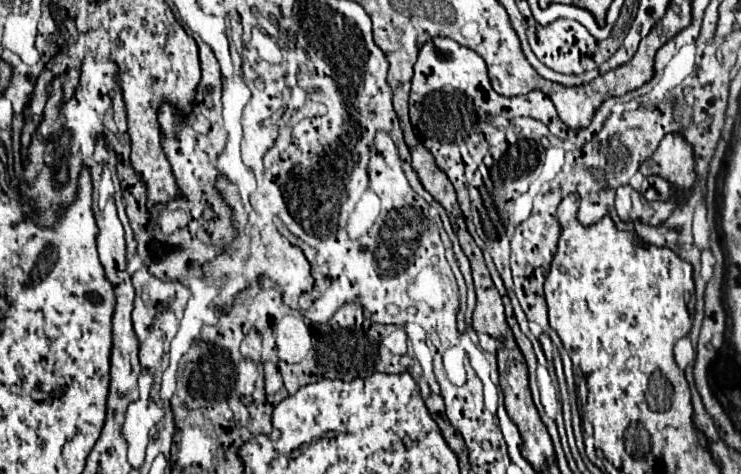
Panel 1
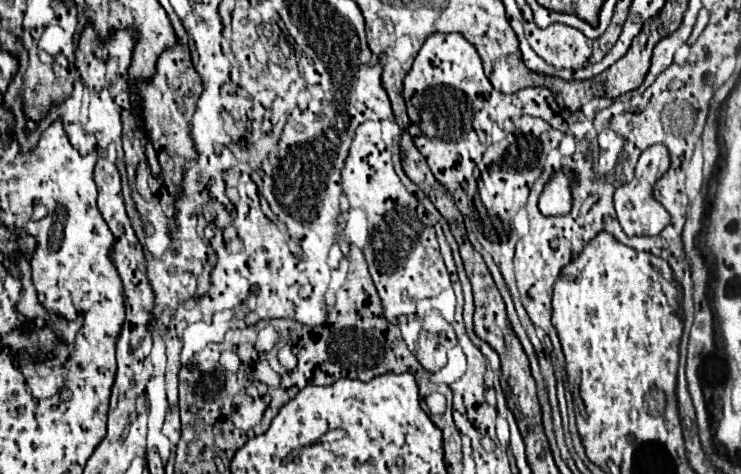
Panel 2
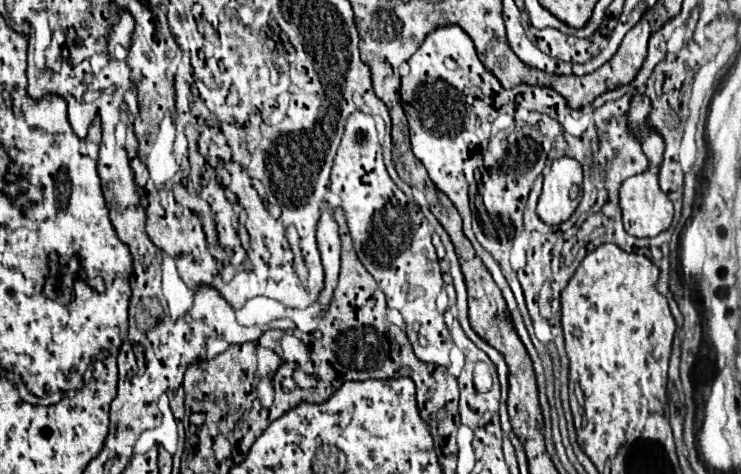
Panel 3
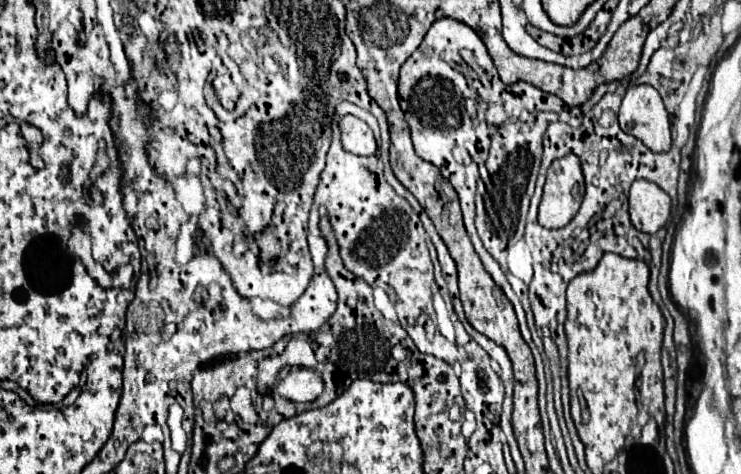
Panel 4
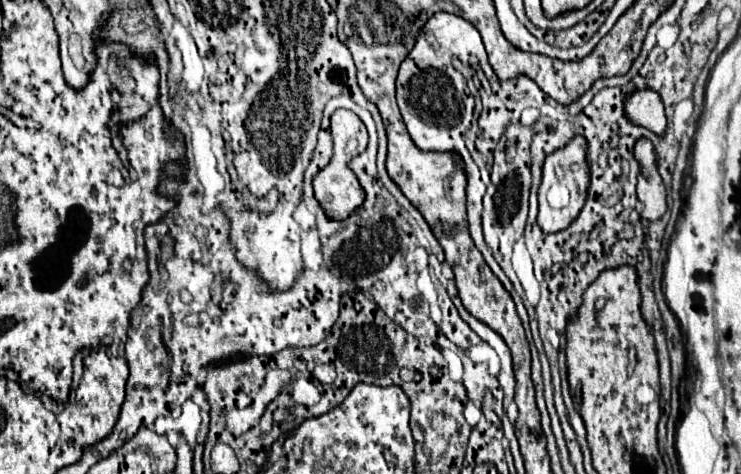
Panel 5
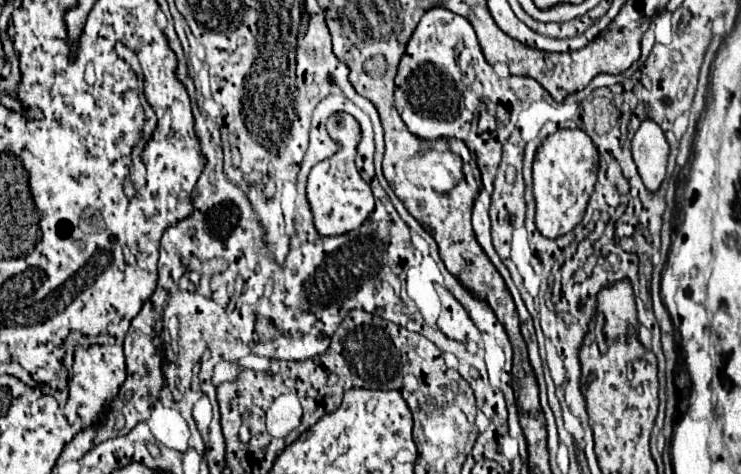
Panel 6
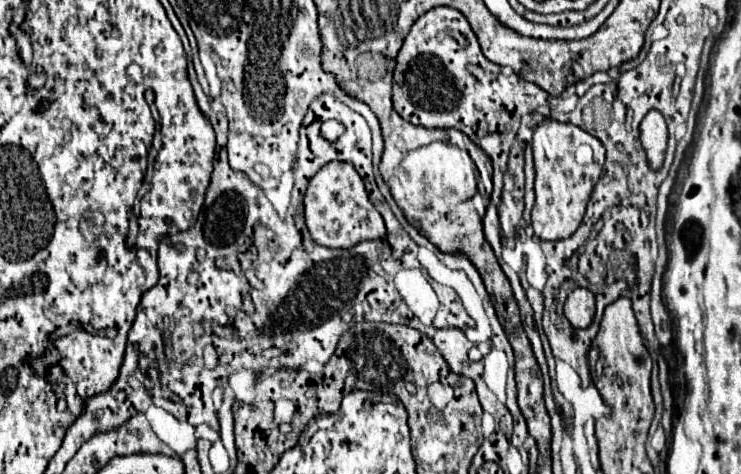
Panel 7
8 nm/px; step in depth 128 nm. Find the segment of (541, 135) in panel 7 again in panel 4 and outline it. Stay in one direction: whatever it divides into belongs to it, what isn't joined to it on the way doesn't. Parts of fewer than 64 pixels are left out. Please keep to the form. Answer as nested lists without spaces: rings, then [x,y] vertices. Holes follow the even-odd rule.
[[[568,154],[554,160],[548,168],[544,196],[538,210],[538,222],[544,228],[562,228],[562,216],[570,216],[570,208],[578,208],[582,202],[582,186],[584,176],[578,156]]]

